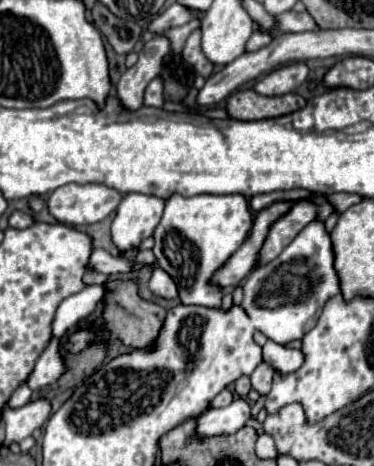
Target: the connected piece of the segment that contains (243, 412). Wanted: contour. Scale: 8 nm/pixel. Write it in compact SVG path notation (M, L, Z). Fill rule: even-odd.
M237 398L225 408L213 408L205 412L197 422L199 436L217 436L217 434L235 434L251 418L251 406L247 398Z

